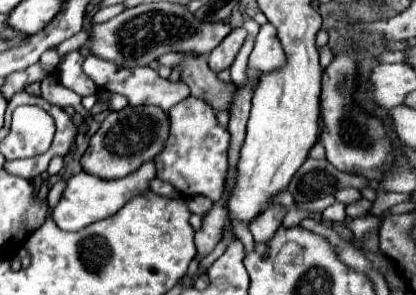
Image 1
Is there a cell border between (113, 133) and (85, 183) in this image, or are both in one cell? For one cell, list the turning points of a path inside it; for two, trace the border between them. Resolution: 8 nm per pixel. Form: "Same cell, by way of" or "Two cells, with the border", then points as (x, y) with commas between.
Two cells, with the border (83, 171), (97, 178), (116, 180), (135, 172), (145, 162), (154, 161)

